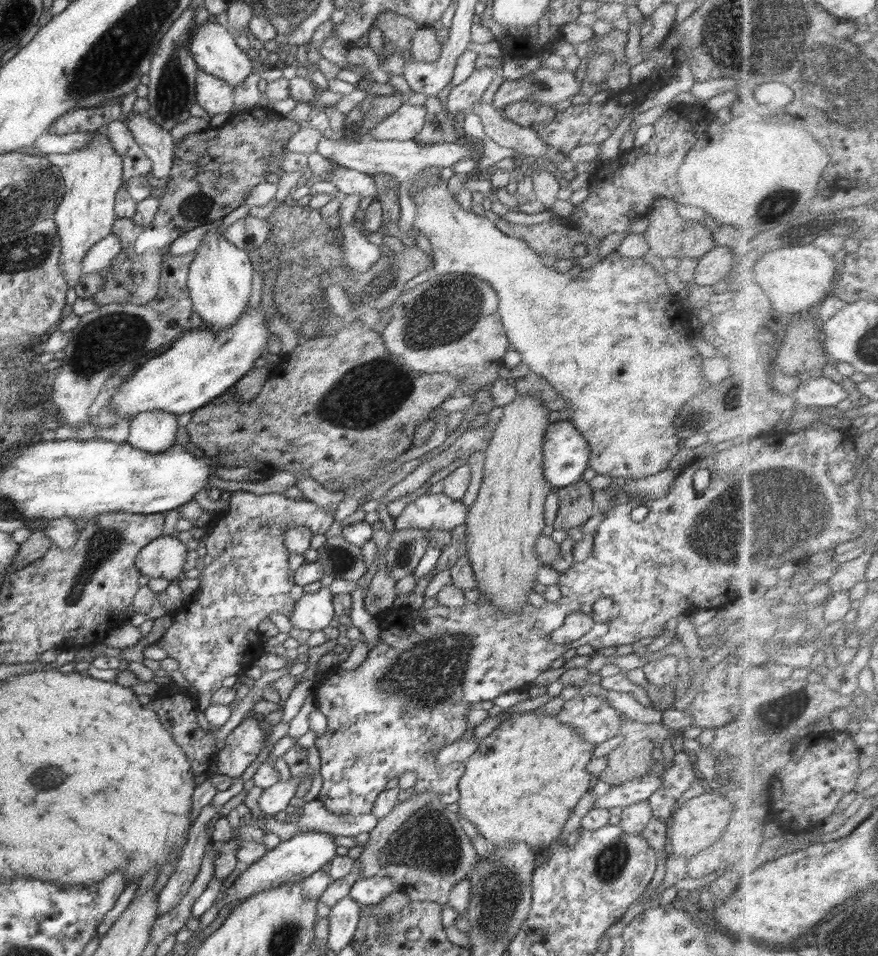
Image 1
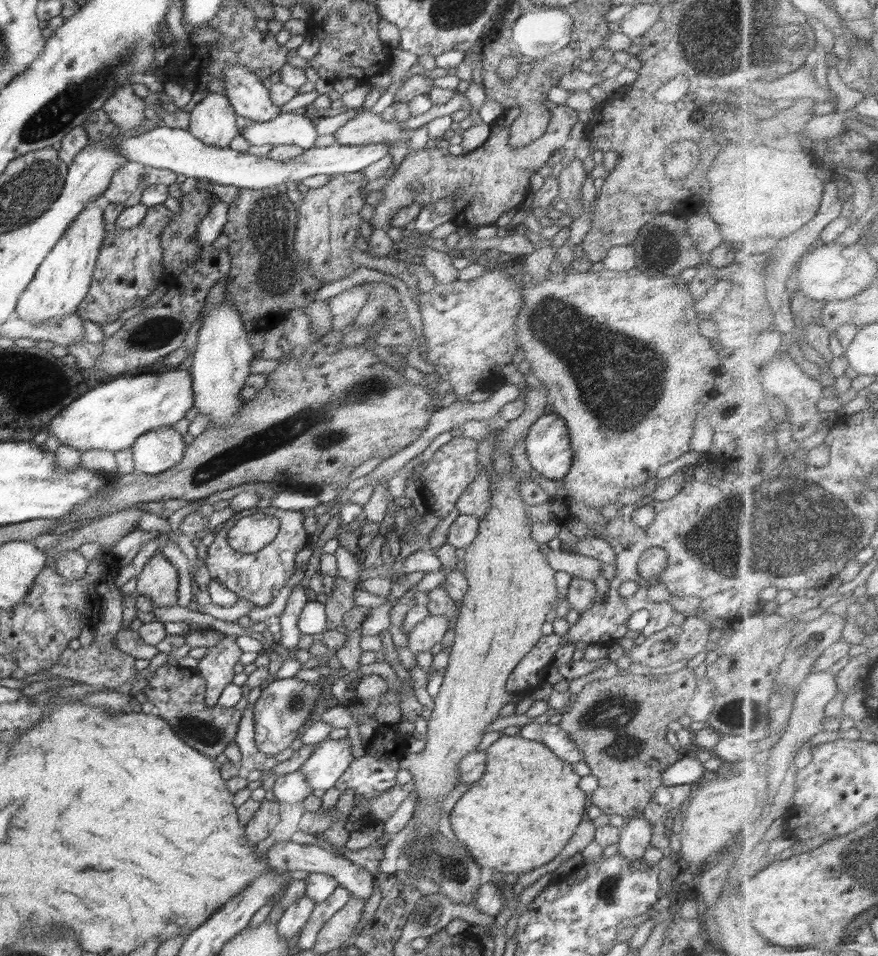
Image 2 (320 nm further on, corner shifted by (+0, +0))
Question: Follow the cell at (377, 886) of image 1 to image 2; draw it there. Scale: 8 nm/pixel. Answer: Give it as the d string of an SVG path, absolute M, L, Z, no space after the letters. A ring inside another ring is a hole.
M281 841L274 844L266 856L273 870L279 872L304 870L304 872L328 874L337 880L339 886L346 888L346 890L352 892L354 897L360 897L361 899L368 900L375 885L375 877L370 874L368 869L352 863L342 854L339 855L316 844Z

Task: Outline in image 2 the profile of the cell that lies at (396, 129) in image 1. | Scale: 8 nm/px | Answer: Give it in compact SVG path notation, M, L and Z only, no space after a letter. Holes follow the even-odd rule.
M369 109L362 110L358 116L351 118L340 129L334 129L333 135L336 144L342 146L361 146L372 144L390 144L388 156L392 156L393 166L375 181L366 184L367 194L382 190L396 173L396 168L410 153L410 138L414 130L405 130L400 123L392 120L384 122L381 115L372 113Z

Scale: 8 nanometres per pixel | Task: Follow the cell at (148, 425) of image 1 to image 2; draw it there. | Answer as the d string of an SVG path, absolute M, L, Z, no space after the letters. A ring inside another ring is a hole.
M172 427L155 428L136 439L131 449L135 471L156 475L176 466L184 458L187 444Z

